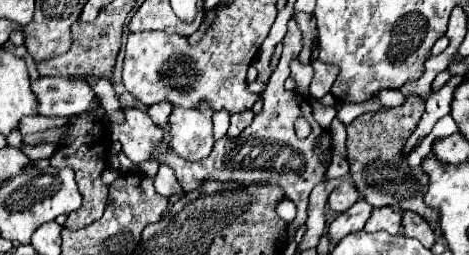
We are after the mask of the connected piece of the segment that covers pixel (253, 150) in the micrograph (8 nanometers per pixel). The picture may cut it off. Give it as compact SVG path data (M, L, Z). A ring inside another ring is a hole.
M291 19L289 25L287 25L287 35L283 39L283 55L281 55L279 67L271 75L271 79L267 83L267 89L263 93L263 105L265 107L239 137L235 137L233 141L229 137L223 137L223 139L215 141L211 155L205 157L203 161L197 161L197 163L191 163L191 161L185 161L185 159L177 157L177 153L171 147L163 155L159 155L159 159L157 159L159 163L169 165L175 171L181 187L187 193L201 187L209 179L239 181L239 183L245 183L245 185L247 183L269 181L269 183L279 185L281 189L285 189L285 195L297 205L297 217L289 225L289 237L293 237L295 231L307 221L309 195L311 195L311 191L317 183L327 181L325 173L327 173L327 167L329 167L329 157L319 157L315 153L317 139L323 135L325 129L313 119L309 101L299 93L295 95L293 91L285 91L285 87L283 87L285 79L289 77L289 63L299 55L301 47L303 47L301 29L299 29L297 21ZM297 117L305 117L313 125L311 137L297 139L295 129L293 129L293 123L295 123ZM235 173L239 173L239 175L235 175Z

